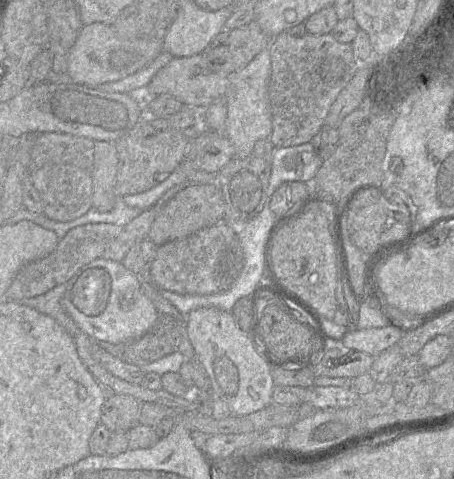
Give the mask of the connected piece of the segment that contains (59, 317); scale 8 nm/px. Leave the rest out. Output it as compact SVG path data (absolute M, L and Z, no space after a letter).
M62 283L42 295L32 298L24 298L16 302L50 316L71 336L73 336L76 335L80 329L61 305L61 299L65 291L66 285L65 283Z

